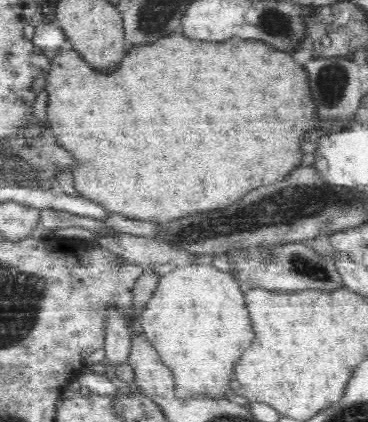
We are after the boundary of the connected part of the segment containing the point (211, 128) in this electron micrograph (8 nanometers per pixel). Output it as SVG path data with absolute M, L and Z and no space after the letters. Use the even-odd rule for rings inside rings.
M183 33L170 34L156 40L152 45L140 45L140 49L130 49L128 57L124 56L124 61L120 63L120 69L108 75L96 73L86 61L83 61L82 56L70 47L51 53L50 61L52 65L45 88L48 93L48 117L52 117L52 125L56 125L56 137L60 137L60 145L64 145L68 153L76 153L76 157L80 157L80 167L78 171L74 171L76 191L84 198L100 204L107 213L116 213L130 219L163 224L190 216L192 213L211 212L228 207L235 204L250 189L282 181L288 177L293 170L292 167L298 167L302 159L302 153L298 149L298 145L302 143L302 135L318 123L317 104L312 103L304 67L294 63L294 59L288 53L274 51L263 41L244 41L242 38L234 38L204 43L204 41L188 39Z

